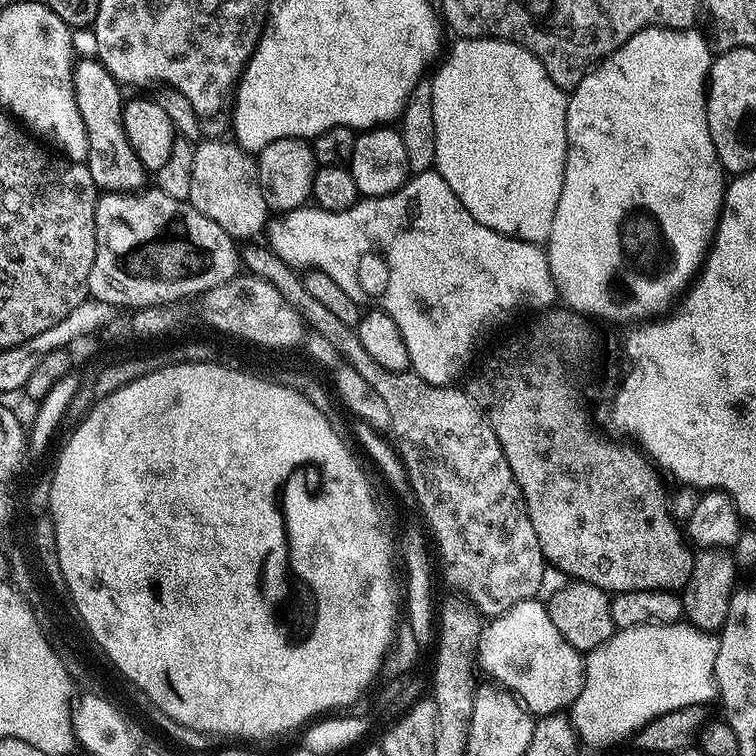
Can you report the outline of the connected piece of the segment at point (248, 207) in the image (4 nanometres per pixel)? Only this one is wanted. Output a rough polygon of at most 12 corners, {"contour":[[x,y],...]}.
{"contour":[[197,143],[187,201],[233,238],[270,220],[257,161]]}

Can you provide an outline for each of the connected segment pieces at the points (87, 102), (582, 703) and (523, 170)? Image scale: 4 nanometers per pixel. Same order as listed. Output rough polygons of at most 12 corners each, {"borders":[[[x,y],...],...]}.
{"borders":[[[95,58],[72,70],[86,163],[101,193],[141,191],[120,81]],[[687,622],[613,632],[570,709],[608,748],[715,701],[719,639]],[[460,38],[430,80],[435,171],[543,245],[568,96],[521,44]]]}

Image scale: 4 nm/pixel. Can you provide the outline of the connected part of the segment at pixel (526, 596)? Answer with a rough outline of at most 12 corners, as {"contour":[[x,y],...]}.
{"contour":[[242,264],[390,410],[444,576],[488,618],[546,561],[502,446],[463,387],[391,372],[301,273]]}

